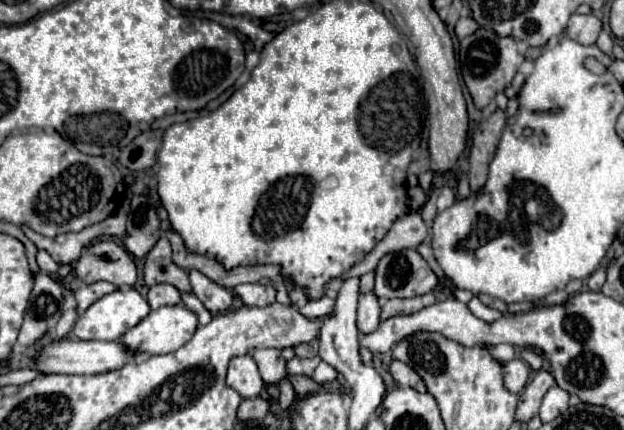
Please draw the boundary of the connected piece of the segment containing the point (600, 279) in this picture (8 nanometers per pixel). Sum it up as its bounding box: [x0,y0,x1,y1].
[587,267,605,291]

